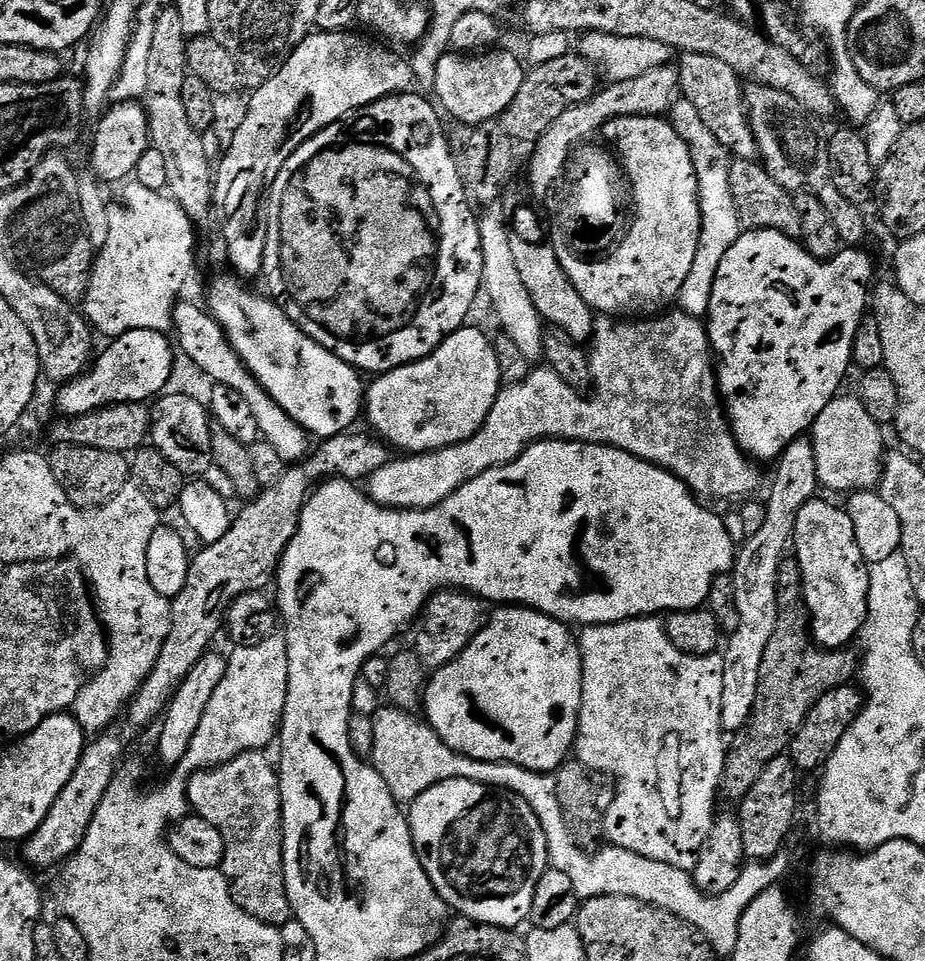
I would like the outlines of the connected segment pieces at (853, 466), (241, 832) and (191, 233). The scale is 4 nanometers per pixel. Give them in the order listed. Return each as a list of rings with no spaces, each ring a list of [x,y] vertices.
[[[837,395],[828,403],[810,429],[810,439],[818,462],[818,476],[825,489],[833,488],[845,494],[867,492],[879,485],[884,472],[885,429],[867,413],[860,398],[844,395]]]
[[[263,751],[244,752],[216,768],[195,773],[188,780],[188,802],[191,811],[210,822],[224,843],[224,863],[222,871],[228,879],[230,894],[234,902],[246,914],[258,918],[258,922],[272,928],[283,929],[287,920],[293,919],[290,898],[286,894],[284,877],[284,827],[282,826],[282,794],[280,793],[280,773],[277,765],[264,757]]]
[[[149,193],[147,197],[150,203],[146,206],[126,207],[109,225],[109,240],[95,257],[88,290],[82,298],[82,311],[89,325],[107,338],[121,336],[132,329],[169,333],[174,327],[176,303],[195,295],[200,286],[195,225],[173,197],[163,193]]]

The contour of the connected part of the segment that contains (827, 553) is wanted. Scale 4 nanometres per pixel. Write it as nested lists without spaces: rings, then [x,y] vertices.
[[[817,498],[802,508],[796,519],[794,559],[800,566],[813,641],[829,650],[847,649],[848,643],[863,633],[867,621],[870,565],[859,549],[854,522],[843,507],[835,508]]]

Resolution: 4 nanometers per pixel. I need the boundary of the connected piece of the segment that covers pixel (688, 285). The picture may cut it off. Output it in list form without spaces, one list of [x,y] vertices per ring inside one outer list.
[[[681,98],[668,114],[671,124],[683,141],[689,144],[691,158],[694,162],[696,177],[700,188],[701,230],[698,254],[694,266],[683,283],[677,296],[679,309],[692,317],[703,319],[708,316],[709,300],[712,298],[712,286],[720,269],[725,254],[734,246],[736,239],[742,235],[741,217],[732,196],[724,196],[721,150],[715,150],[712,140],[715,138],[698,114],[698,108],[688,99]]]

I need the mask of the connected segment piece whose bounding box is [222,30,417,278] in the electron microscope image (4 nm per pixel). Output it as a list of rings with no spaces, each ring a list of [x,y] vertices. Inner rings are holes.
[[[349,30],[343,32],[323,32],[317,31],[315,34],[307,36],[306,39],[301,42],[301,44],[296,47],[294,54],[290,57],[283,66],[281,66],[279,72],[272,73],[271,76],[267,77],[263,81],[264,84],[256,93],[250,96],[251,104],[249,106],[248,117],[242,124],[238,131],[234,132],[232,139],[230,141],[230,147],[232,149],[228,152],[228,160],[232,163],[232,172],[236,177],[232,180],[232,185],[228,188],[228,193],[224,196],[224,212],[228,215],[228,221],[224,224],[224,233],[222,233],[222,239],[226,245],[226,260],[230,265],[232,263],[231,271],[233,273],[239,274],[241,277],[249,278],[248,276],[256,276],[264,268],[264,259],[268,256],[268,251],[273,251],[274,248],[274,221],[277,219],[278,212],[274,207],[274,192],[272,196],[272,187],[276,184],[276,179],[280,176],[280,171],[284,168],[284,163],[289,159],[290,161],[295,157],[296,151],[301,148],[306,141],[311,140],[313,136],[319,136],[324,132],[323,128],[328,128],[331,124],[336,124],[339,122],[343,116],[345,118],[351,117],[351,112],[356,112],[359,108],[367,109],[369,106],[377,104],[379,100],[385,100],[387,96],[394,96],[397,94],[404,94],[409,91],[408,88],[411,84],[415,85],[417,83],[415,70],[413,65],[403,60],[396,51],[391,47],[385,46],[383,43],[375,44],[372,40],[363,40],[360,36],[355,36],[356,32]]]

